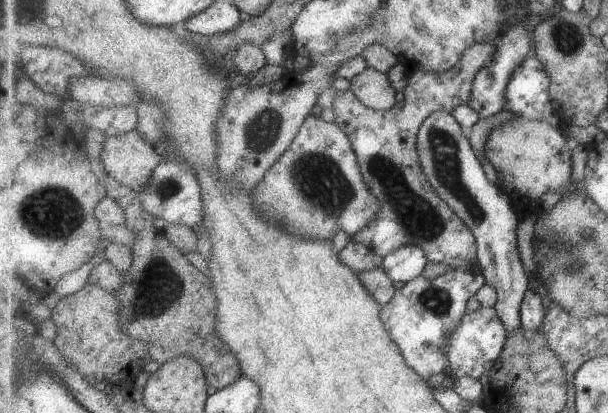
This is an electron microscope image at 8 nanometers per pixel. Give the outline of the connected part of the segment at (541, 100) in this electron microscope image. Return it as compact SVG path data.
M538 57L527 59L516 70L508 84L506 100L509 112L528 120L543 120L557 126L560 122L554 116L551 101L551 75Z

